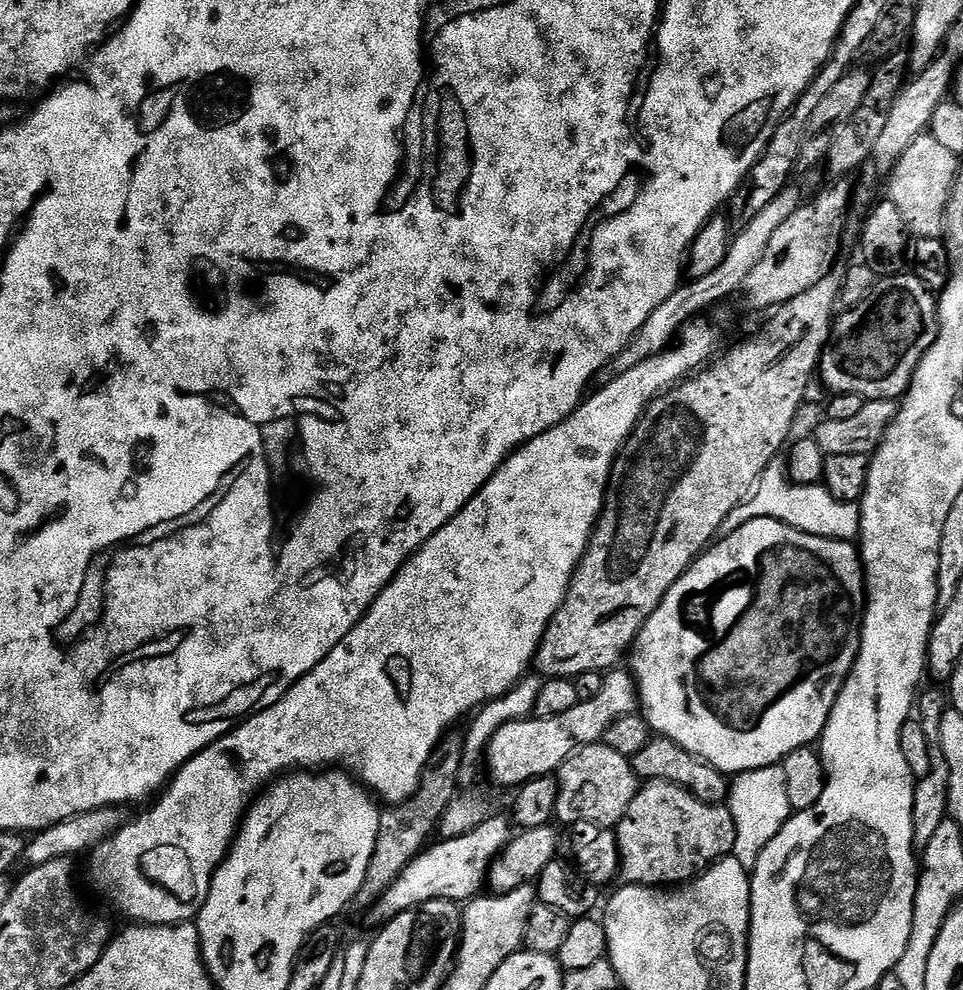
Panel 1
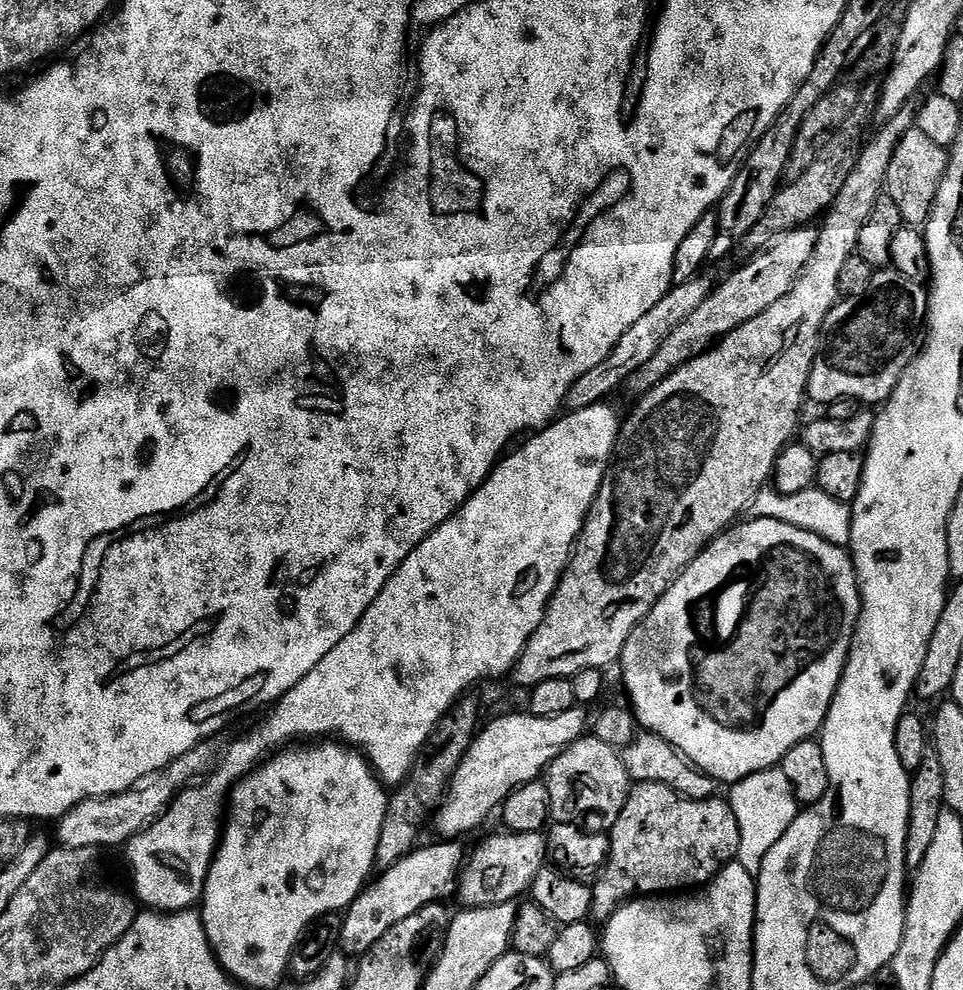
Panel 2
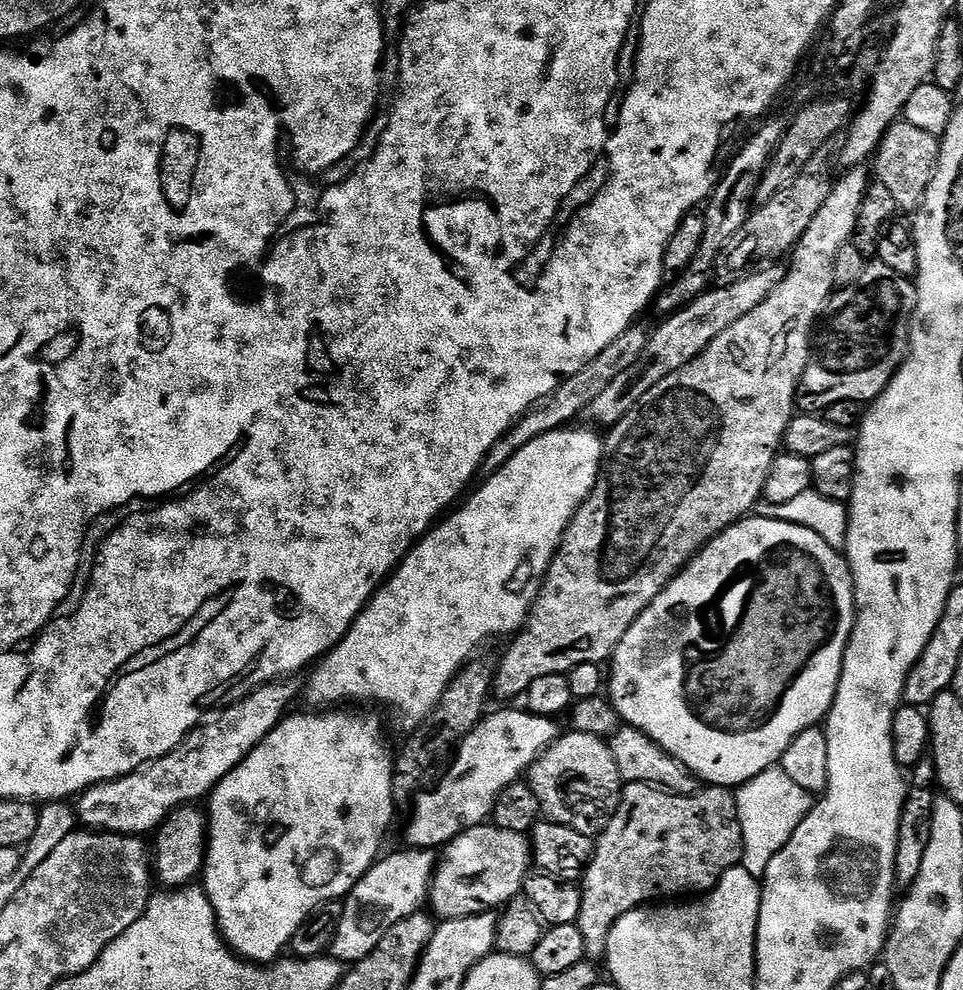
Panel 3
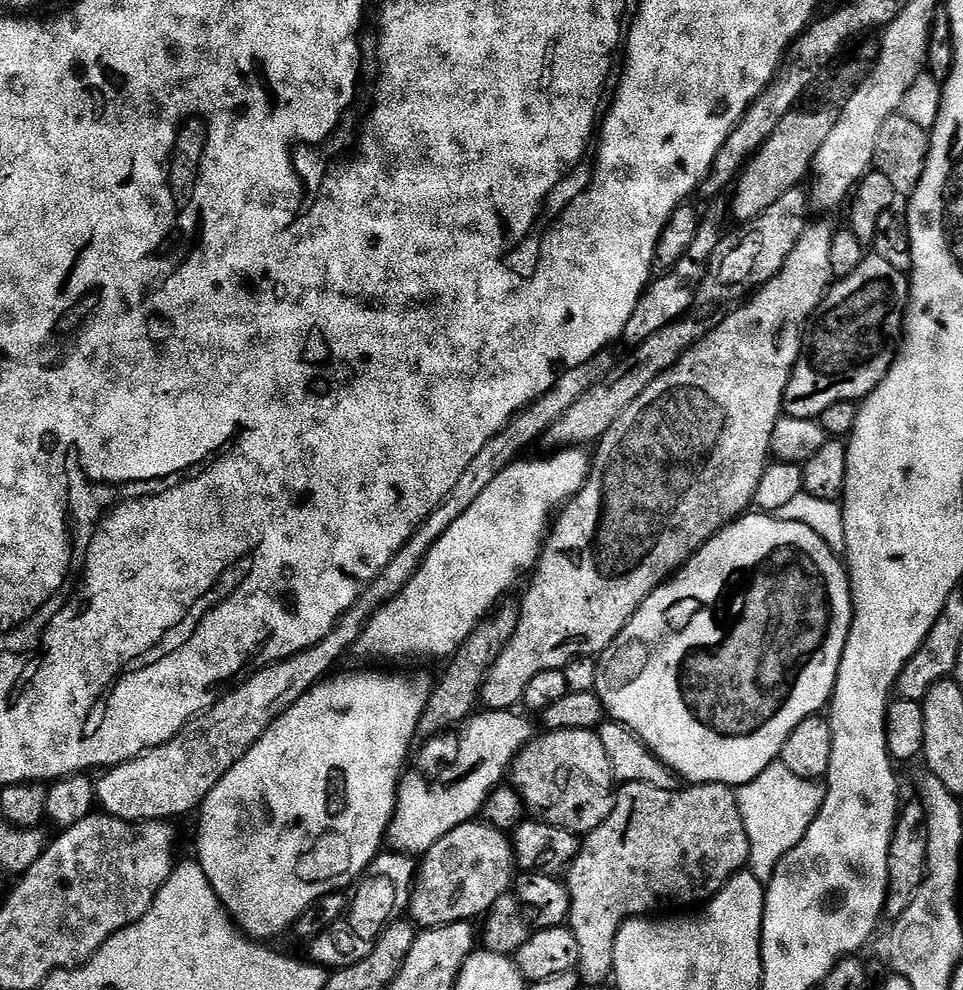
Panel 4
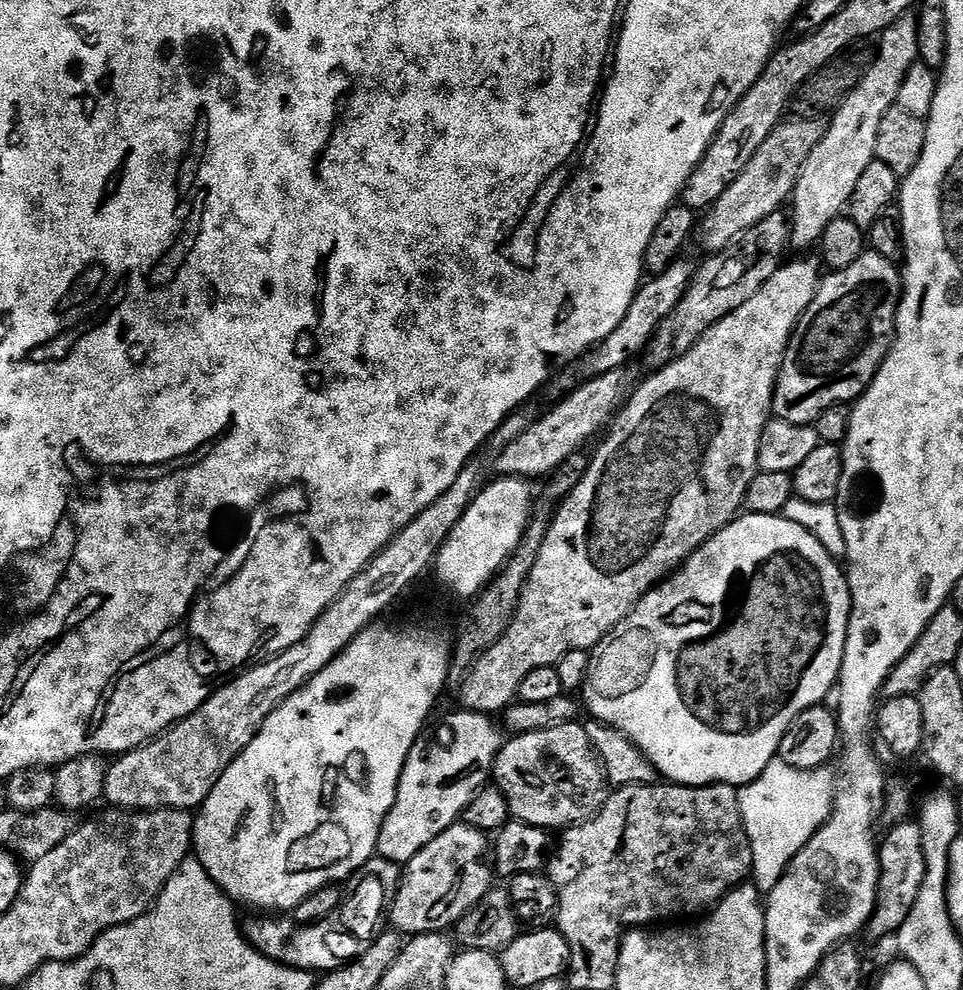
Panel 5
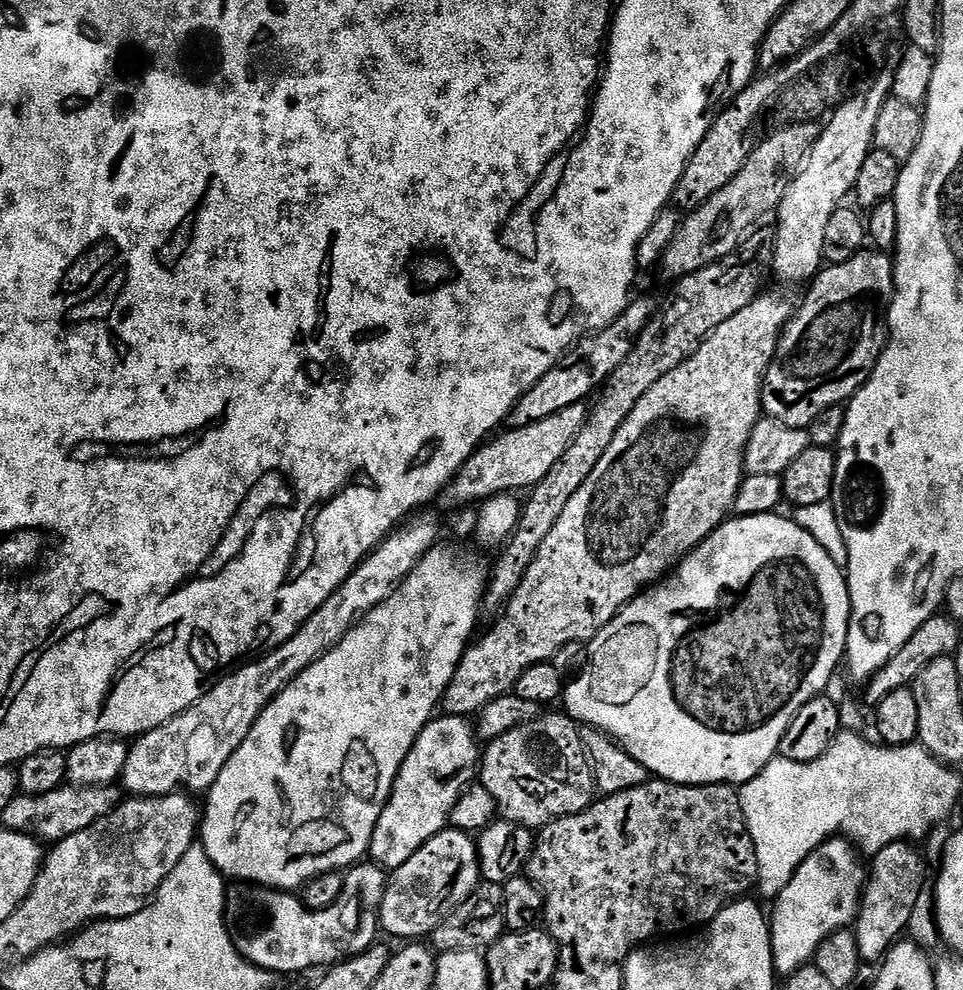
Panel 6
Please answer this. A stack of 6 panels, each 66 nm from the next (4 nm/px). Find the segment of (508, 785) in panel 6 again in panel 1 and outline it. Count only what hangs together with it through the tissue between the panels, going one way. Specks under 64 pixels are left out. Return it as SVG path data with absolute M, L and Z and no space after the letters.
M603 742L579 748L555 773L554 779L558 786L556 820L565 826L590 822L600 828L615 829L638 791L631 759Z

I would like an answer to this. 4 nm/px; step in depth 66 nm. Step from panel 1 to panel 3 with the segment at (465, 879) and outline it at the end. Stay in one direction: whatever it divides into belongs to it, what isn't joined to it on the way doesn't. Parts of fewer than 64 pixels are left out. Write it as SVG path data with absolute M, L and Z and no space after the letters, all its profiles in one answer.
M408 846L405 849L405 852L392 852L389 856L381 855L366 875L348 891L343 901L342 922L338 926L338 934L334 934L332 939L330 956L333 961L344 966L355 966L359 960L370 954L370 950L374 950L374 946L378 946L378 942L382 942L382 938L388 933L390 926L394 926L394 922L421 911L428 897L428 888L432 884L432 874L436 870L438 856L435 851L426 848Z

